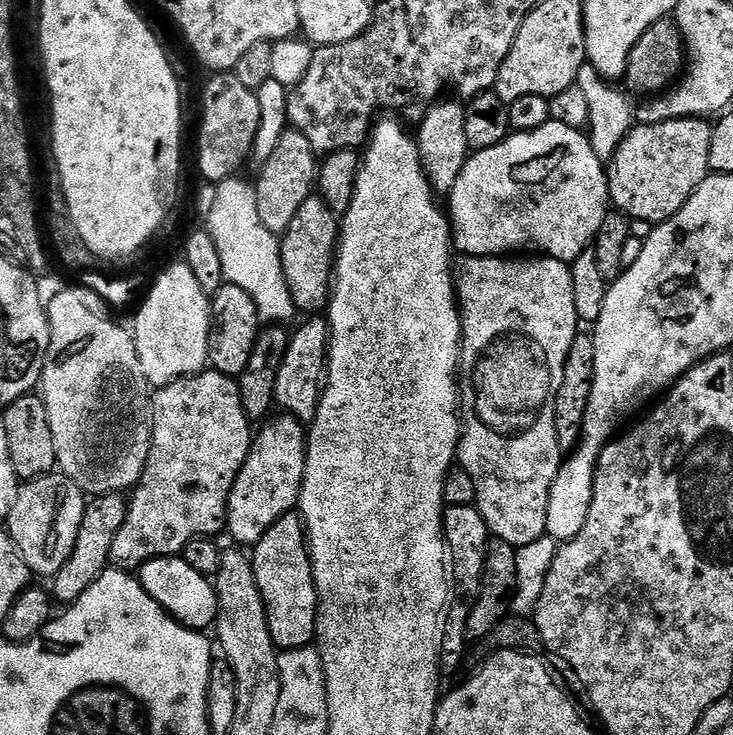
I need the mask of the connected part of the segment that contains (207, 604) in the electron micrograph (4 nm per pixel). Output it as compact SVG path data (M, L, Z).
M179 555L159 556L157 560L147 560L138 570L140 584L158 602L158 606L174 620L179 620L186 628L208 630L216 623L216 614L220 611L220 600L209 577L202 575L194 566L190 566Z

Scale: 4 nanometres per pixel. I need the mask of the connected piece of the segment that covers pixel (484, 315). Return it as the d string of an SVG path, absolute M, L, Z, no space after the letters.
M532 254L527 258L508 256L466 256L461 255L454 264L456 298L460 309L460 367L458 369L458 415L462 425L458 464L470 478L474 478L476 491L475 508L482 514L489 533L495 539L506 542L514 549L522 549L530 542L541 540L548 531L548 507L550 490L554 478L560 472L562 449L556 433L556 399L562 386L562 374L570 346L578 335L578 321L574 310L574 278L567 263L543 254Z

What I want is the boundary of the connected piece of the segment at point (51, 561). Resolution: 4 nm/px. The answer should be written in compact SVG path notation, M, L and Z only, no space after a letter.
M49 474L29 480L17 491L16 501L8 512L6 531L18 546L26 566L37 577L54 578L66 566L78 542L78 530L86 507L86 494L69 476Z

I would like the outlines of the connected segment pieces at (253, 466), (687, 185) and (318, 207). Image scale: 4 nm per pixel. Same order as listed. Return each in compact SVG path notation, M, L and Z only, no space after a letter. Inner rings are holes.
M287 414L280 415L273 415L263 425L265 428L261 432L259 429L255 433L244 468L236 475L236 480L232 484L232 492L228 495L226 532L227 535L232 535L237 540L233 541L240 546L255 546L262 538L262 534L266 534L266 530L270 530L270 526L275 520L289 515L300 502L300 485L304 483L304 467L308 457L306 428L296 417Z
M704 118L633 127L606 168L611 203L625 216L644 219L653 226L672 219L710 175L711 137L712 124Z
M313 194L306 202L302 202L302 206L298 206L294 222L290 222L280 240L280 257L286 286L301 313L320 314L325 311L334 283L334 257L337 247L337 217L324 205L319 195Z

